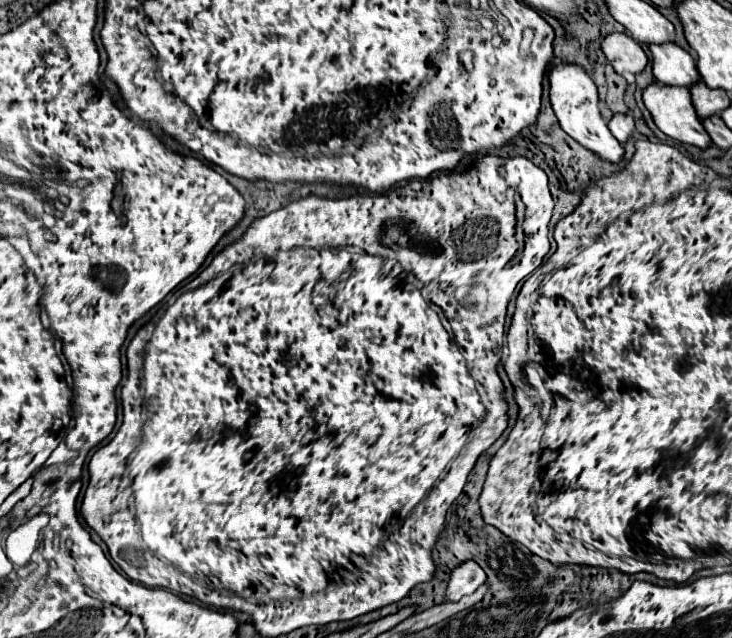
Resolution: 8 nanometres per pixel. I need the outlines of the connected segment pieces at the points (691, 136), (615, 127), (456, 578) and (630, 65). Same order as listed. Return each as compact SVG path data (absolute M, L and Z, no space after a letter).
M651 83L647 89L643 89L643 101L645 101L645 107L651 111L653 119L655 119L655 125L671 139L677 139L681 143L687 143L687 145L693 145L697 149L705 149L711 145L711 139L709 139L709 133L705 131L703 127L703 121L701 117L697 115L693 103L691 103L691 95L685 87L669 87L669 85L655 85Z
M631 113L613 115L613 119L609 121L609 129L619 143L625 143L631 137L631 133L635 131L635 119Z
M465 561L457 565L451 571L449 589L447 589L447 601L459 601L465 595L471 595L477 591L479 585L483 585L487 579L485 571L475 561Z
M611 33L601 43L603 53L607 55L613 69L621 73L641 73L649 65L649 57L643 47L625 33Z

